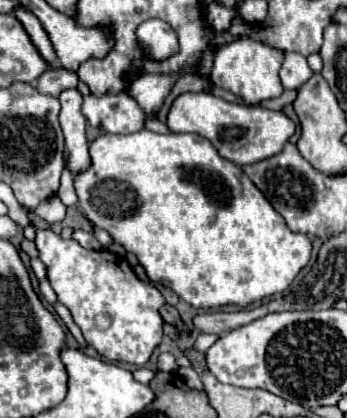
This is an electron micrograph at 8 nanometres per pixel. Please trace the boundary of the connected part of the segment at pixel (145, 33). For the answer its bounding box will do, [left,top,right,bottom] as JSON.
[138,19,178,59]

